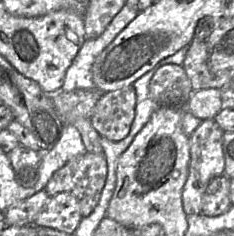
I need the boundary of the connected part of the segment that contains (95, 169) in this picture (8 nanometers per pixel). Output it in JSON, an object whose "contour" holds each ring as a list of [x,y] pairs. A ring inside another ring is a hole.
{"contour":[[[87,151],[55,171],[43,190],[49,197],[63,192],[74,195],[84,218],[97,206],[106,177],[107,162],[104,154]]]}

